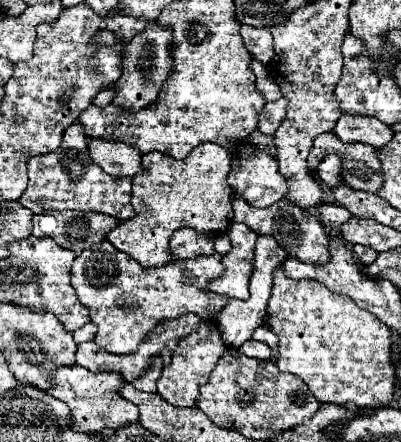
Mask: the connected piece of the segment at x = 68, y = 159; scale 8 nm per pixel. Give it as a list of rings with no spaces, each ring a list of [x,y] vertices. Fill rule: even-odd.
[[[74,122],[68,132],[64,132],[62,144],[56,152],[46,156],[34,156],[28,160],[28,188],[20,196],[20,204],[34,214],[44,214],[50,210],[78,210],[78,212],[100,212],[114,216],[118,220],[128,220],[134,216],[132,204],[132,180],[114,178],[102,172],[88,154],[88,144],[84,138],[84,128]]]

